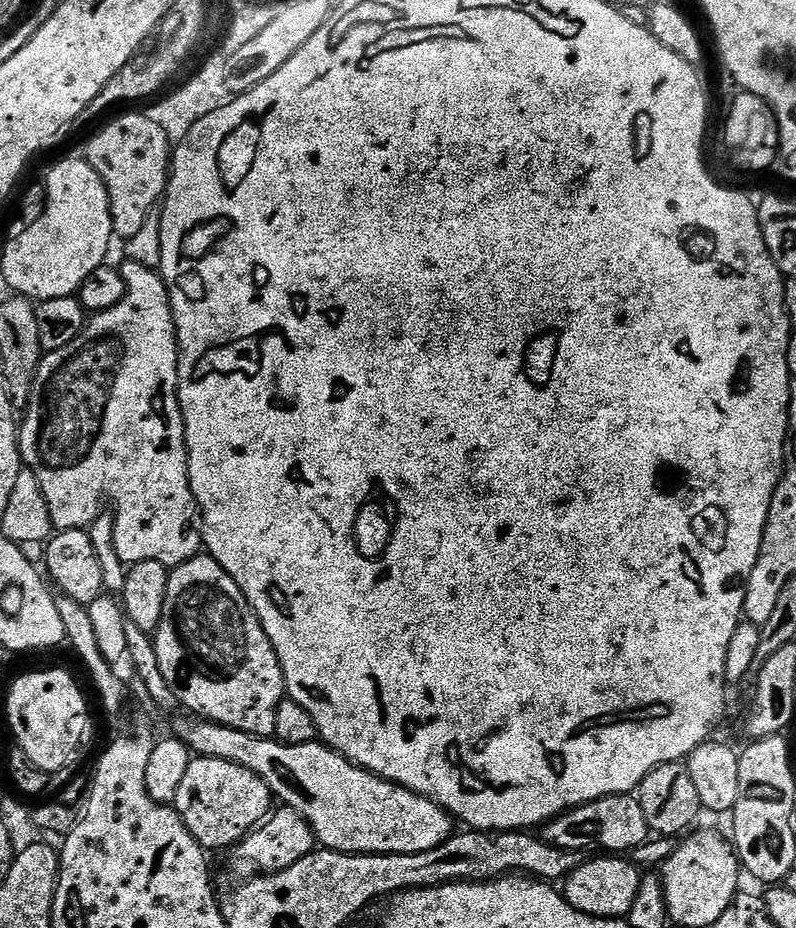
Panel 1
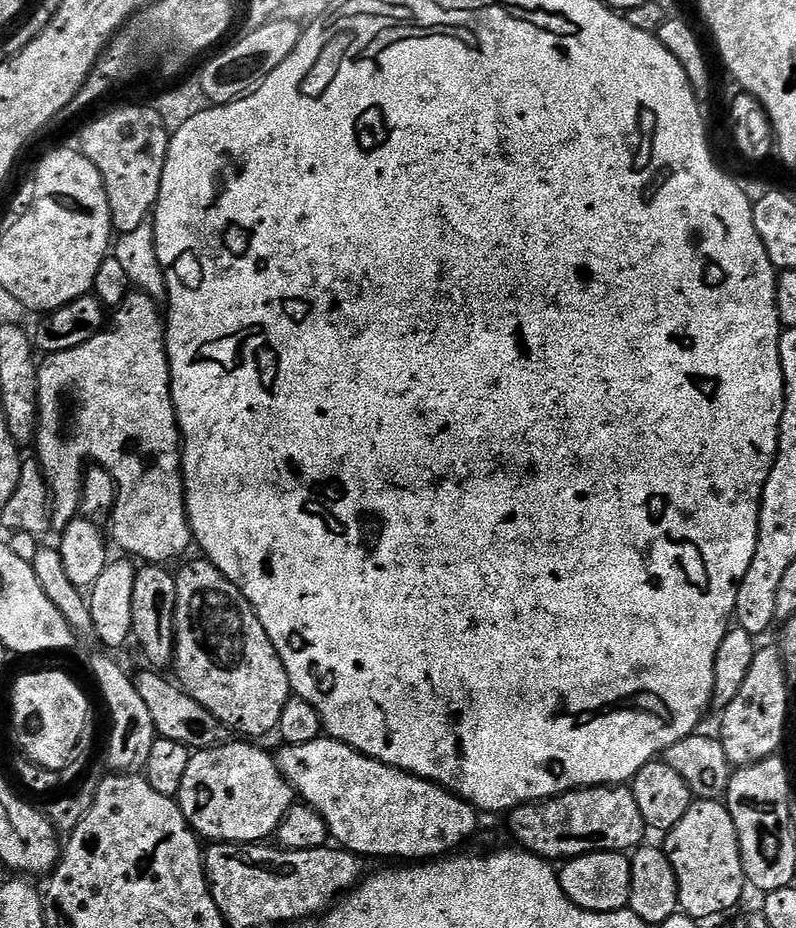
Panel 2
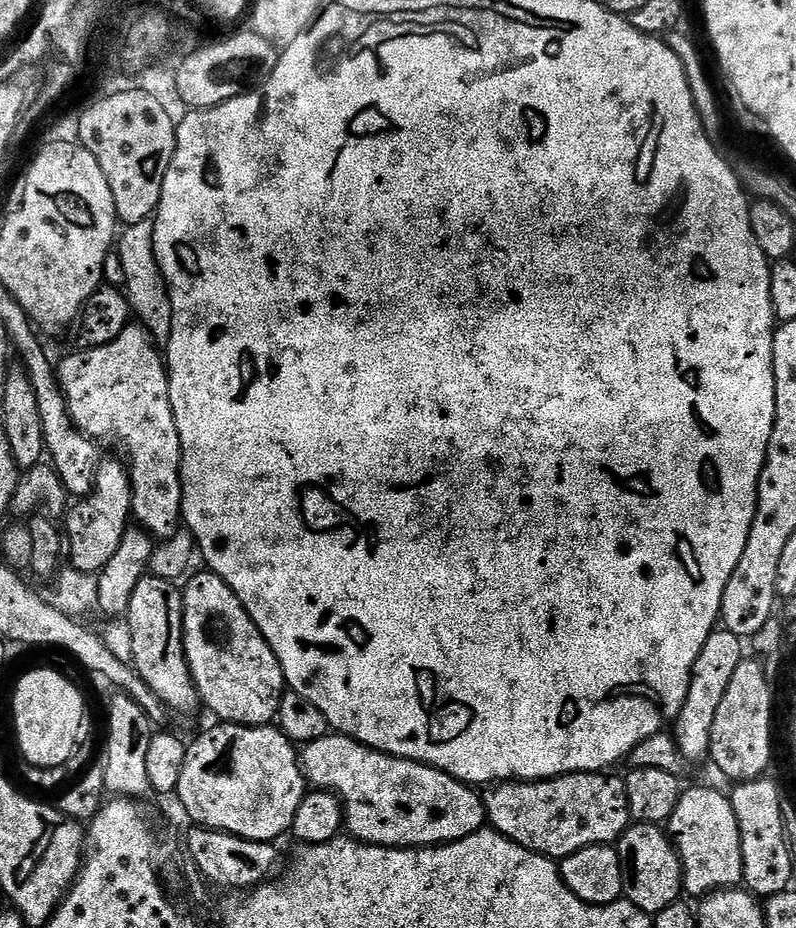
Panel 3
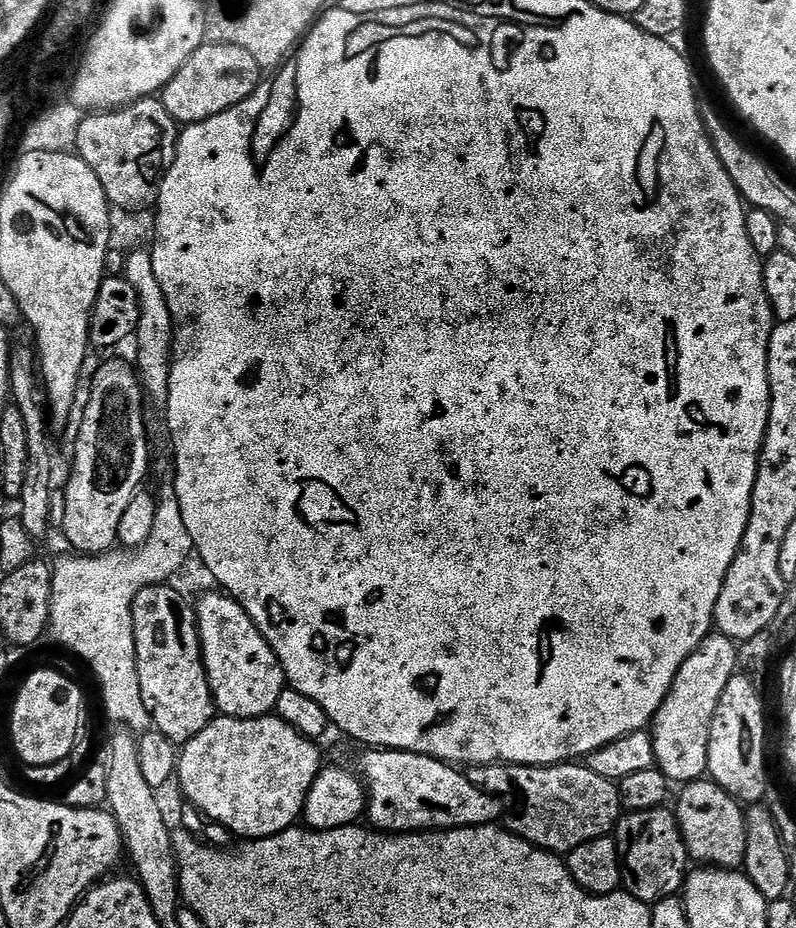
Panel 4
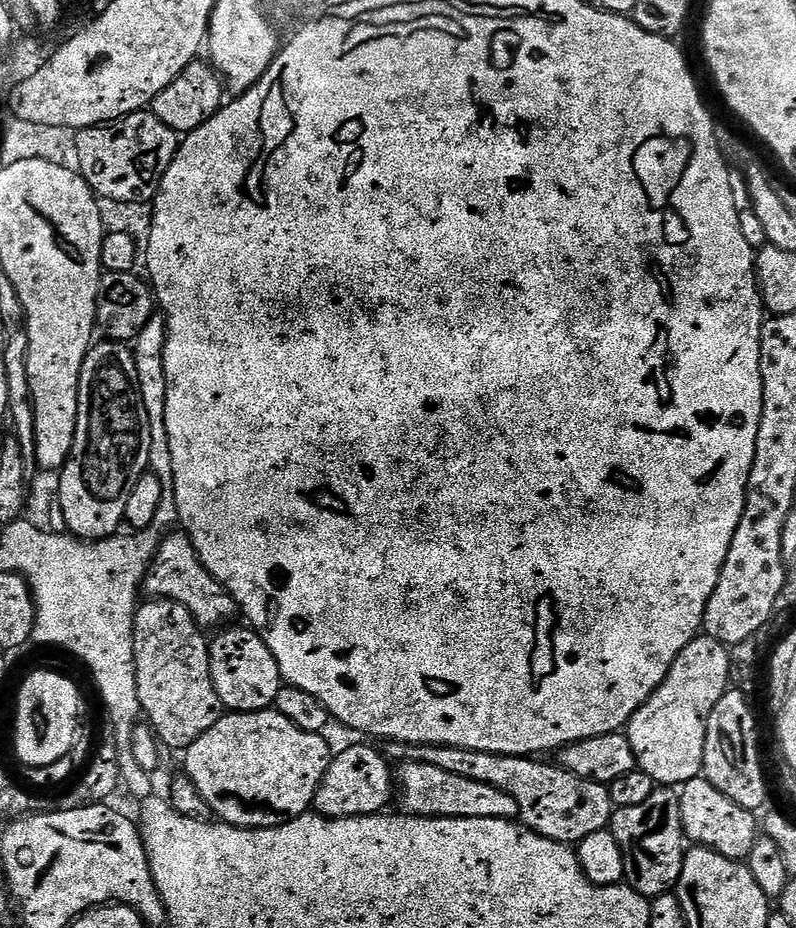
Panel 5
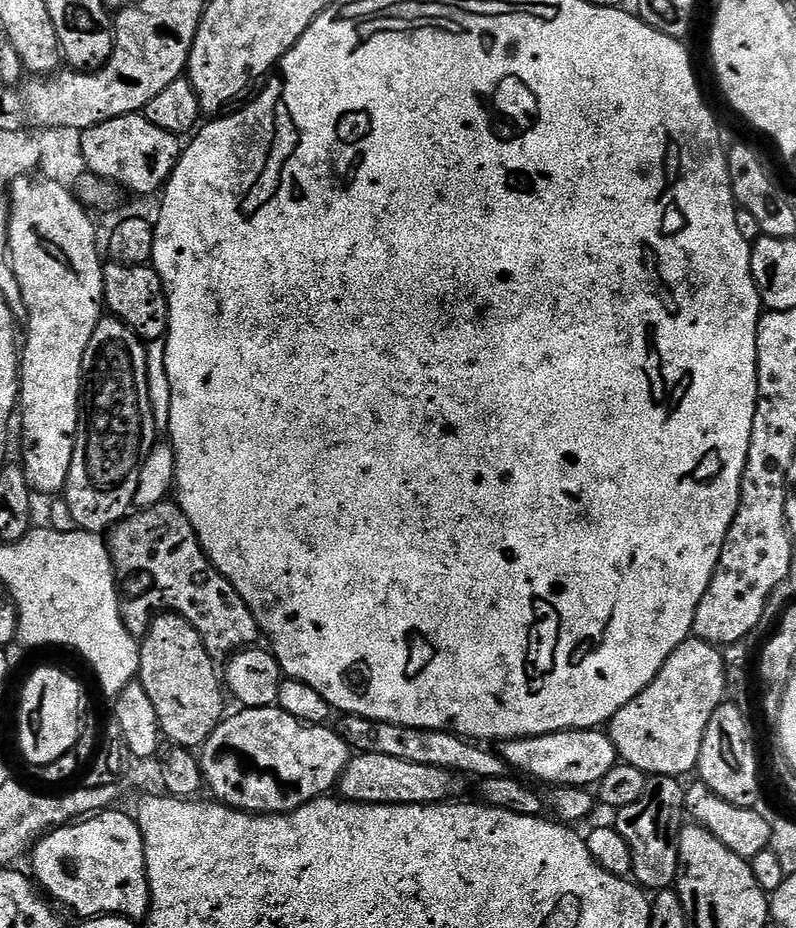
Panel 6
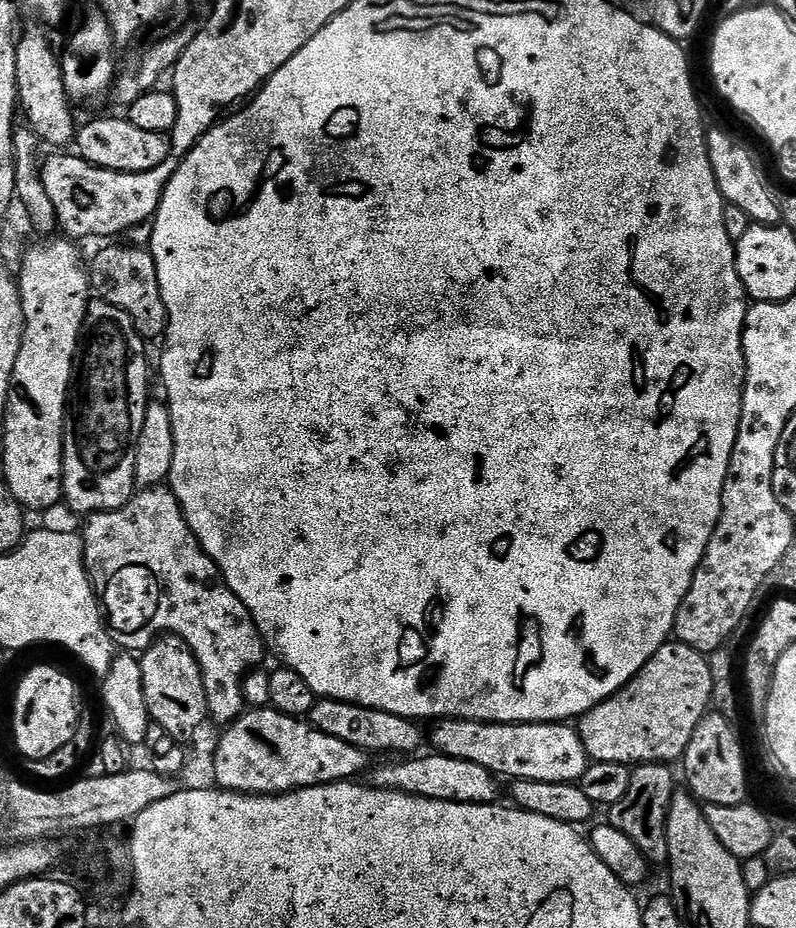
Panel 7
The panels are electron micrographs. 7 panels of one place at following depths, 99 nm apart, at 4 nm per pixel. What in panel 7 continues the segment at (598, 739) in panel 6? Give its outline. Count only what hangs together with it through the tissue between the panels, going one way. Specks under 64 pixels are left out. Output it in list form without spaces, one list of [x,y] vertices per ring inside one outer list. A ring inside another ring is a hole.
[[[441,720],[430,728],[430,744],[441,756],[462,758],[462,762],[474,762],[497,778],[508,776],[509,781],[562,782],[575,784],[586,774],[589,766],[588,751],[579,731],[571,723],[559,724],[487,724],[477,720]]]

